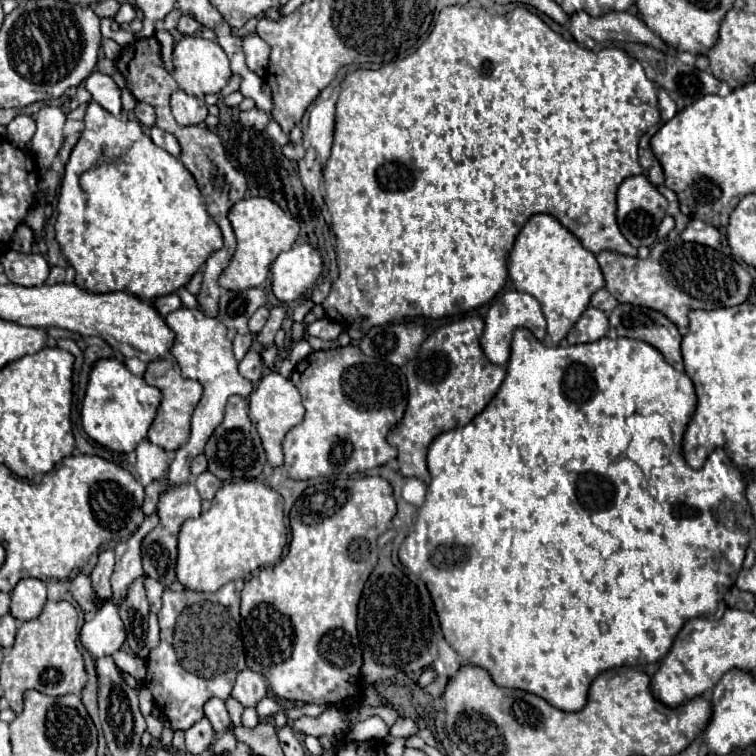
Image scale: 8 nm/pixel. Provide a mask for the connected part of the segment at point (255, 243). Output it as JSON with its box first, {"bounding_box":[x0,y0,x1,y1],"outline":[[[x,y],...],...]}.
{"bounding_box":[218,197,300,291],"outline":[[[252,197],[252,199],[238,201],[230,209],[228,219],[234,227],[238,247],[236,247],[236,253],[234,253],[230,265],[222,271],[218,283],[228,291],[260,287],[270,277],[270,267],[272,267],[274,259],[278,257],[278,253],[288,251],[294,245],[300,231],[298,219],[289,212],[282,211],[267,197]]]}

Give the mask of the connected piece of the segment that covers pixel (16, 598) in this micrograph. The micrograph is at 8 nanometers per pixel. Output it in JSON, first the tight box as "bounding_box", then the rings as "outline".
{"bounding_box":[10,579,46,621],"outline":[[[22,579],[10,593],[10,613],[18,621],[36,619],[46,603],[46,583],[40,579]]]}

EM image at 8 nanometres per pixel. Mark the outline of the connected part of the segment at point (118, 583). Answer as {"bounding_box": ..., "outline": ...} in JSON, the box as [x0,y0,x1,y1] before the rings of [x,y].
{"bounding_box":[112,511,158,601],"outline":[[[154,511],[152,515],[148,515],[144,519],[144,523],[138,527],[138,531],[124,543],[116,545],[114,553],[116,553],[116,567],[114,567],[114,575],[112,575],[112,591],[114,591],[114,601],[120,601],[120,597],[124,597],[124,593],[128,591],[128,585],[144,575],[142,571],[142,563],[140,563],[140,545],[142,539],[158,525],[158,513]]]}

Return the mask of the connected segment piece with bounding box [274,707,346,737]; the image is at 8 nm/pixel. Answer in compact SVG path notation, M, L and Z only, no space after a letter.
M326 709L324 713L320 713L318 717L310 717L310 715L302 715L300 719L288 721L286 715L274 716L276 727L284 727L284 725L292 725L296 731L306 733L306 735L314 735L314 737L322 737L322 735L336 735L340 731L346 729L346 721L340 717L338 709Z

